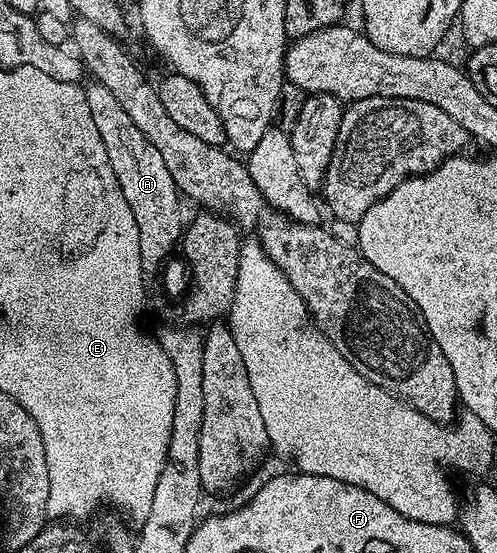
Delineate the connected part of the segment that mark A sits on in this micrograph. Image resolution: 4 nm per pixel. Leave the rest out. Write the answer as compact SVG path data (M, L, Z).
M89 82L84 85L87 107L91 110L91 119L95 122L95 127L99 130L99 138L103 138L103 146L107 149L107 158L111 162L111 170L115 170L115 178L123 190L123 198L127 198L127 206L131 206L131 214L135 218L135 226L139 226L139 250L141 251L142 265L157 264L164 265L169 251L176 249L180 245L183 235L183 220L181 224L181 202L175 179L171 178L170 171L167 170L166 163L163 162L162 155L155 150L155 147L148 141L146 135L142 133L131 122L131 117L123 110L122 103L111 94L111 91L101 84Z

